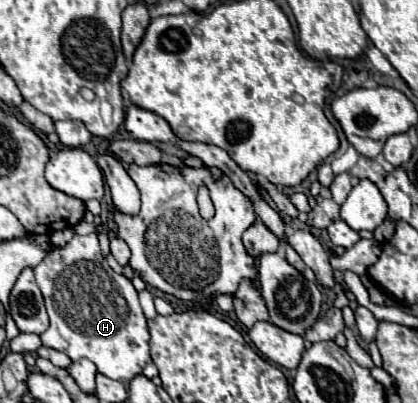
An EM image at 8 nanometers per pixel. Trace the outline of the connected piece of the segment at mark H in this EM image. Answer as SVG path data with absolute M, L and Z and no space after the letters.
M73 235L73 239L65 247L53 247L47 257L33 267L37 285L45 297L45 307L49 315L49 329L41 333L41 343L45 347L57 349L65 355L69 355L71 361L77 361L81 357L91 359L97 365L97 371L109 379L115 379L123 383L125 387L143 373L143 367L151 363L149 355L149 331L147 331L147 319L143 315L143 309L137 299L137 291L131 285L125 275L115 273L109 265L105 255L99 249L97 235Z

